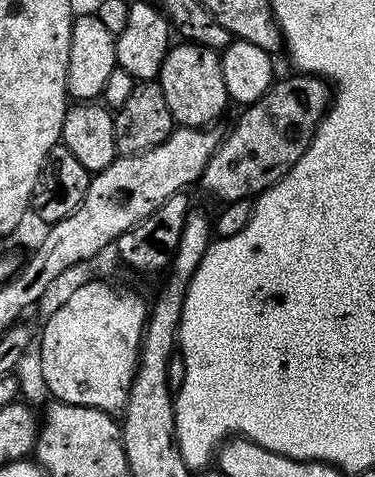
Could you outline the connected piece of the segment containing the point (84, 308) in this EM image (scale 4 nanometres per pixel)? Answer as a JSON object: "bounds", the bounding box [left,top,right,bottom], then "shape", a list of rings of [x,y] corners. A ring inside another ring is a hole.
{"bounds":[37,280,148,414],"shape":[[[91,280],[88,284],[79,284],[67,296],[67,301],[48,318],[43,324],[43,333],[38,333],[37,348],[39,344],[39,368],[43,371],[43,384],[52,392],[56,401],[65,404],[76,404],[77,406],[85,406],[86,408],[96,408],[102,412],[110,412],[112,414],[122,413],[127,406],[129,398],[129,390],[131,383],[135,377],[135,371],[139,365],[139,347],[143,341],[143,329],[147,326],[148,305],[143,305],[143,300],[135,292],[126,292],[123,288],[118,288],[115,284],[106,284],[103,280]]]}

